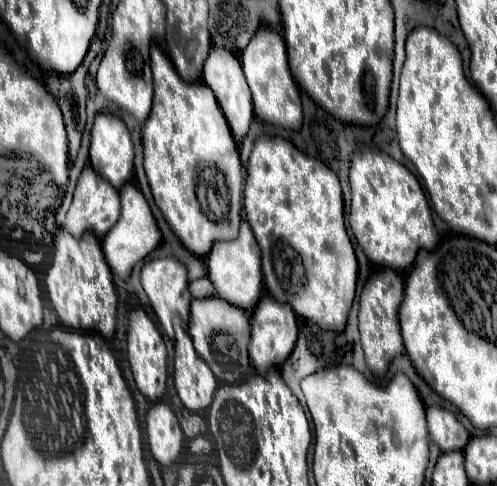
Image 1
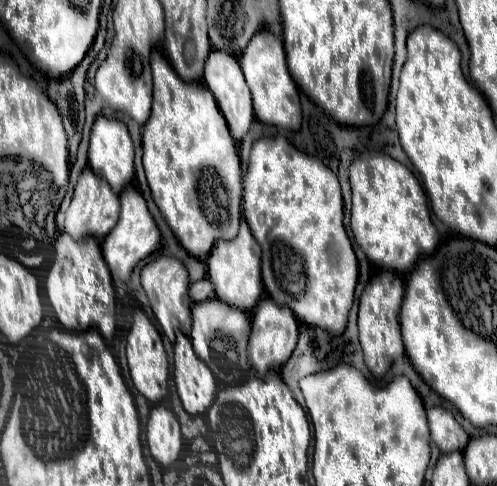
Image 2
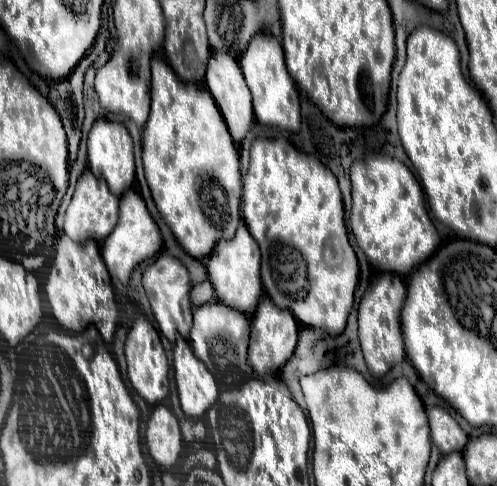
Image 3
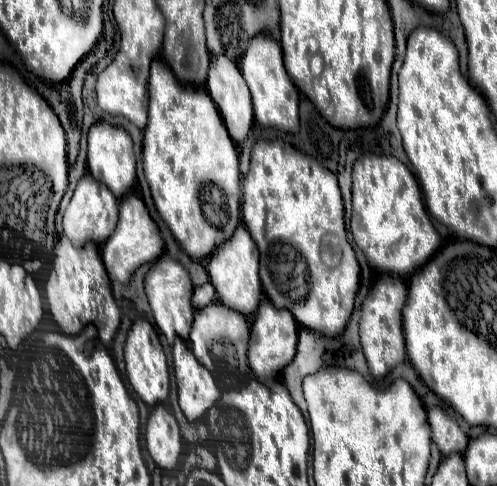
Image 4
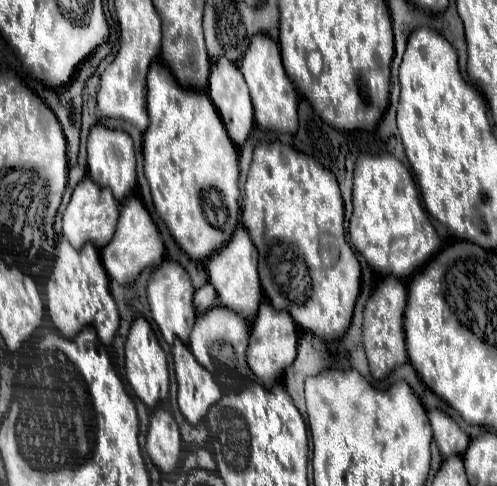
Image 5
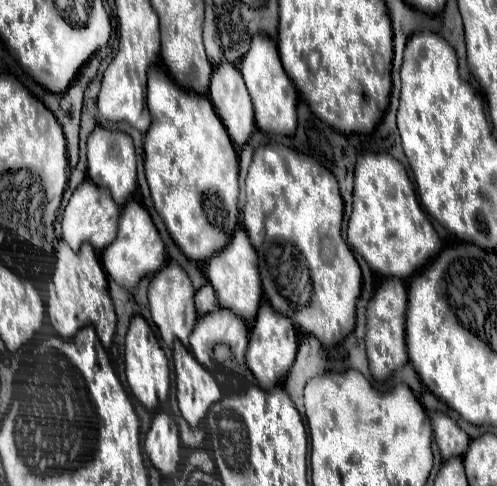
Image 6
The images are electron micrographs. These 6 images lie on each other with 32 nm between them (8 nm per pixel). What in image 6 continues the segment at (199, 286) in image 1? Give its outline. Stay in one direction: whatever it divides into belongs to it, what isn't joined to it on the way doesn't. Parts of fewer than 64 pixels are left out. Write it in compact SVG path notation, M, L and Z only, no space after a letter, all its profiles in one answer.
M204 284L196 292L196 310L198 310L198 316L206 316L208 312L218 310L218 302L216 302L216 294L212 292L212 284Z

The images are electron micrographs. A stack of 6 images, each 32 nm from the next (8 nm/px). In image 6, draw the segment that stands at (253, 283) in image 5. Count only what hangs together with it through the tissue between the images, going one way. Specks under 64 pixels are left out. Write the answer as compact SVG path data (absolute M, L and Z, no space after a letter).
M238 228L234 232L234 236L232 236L228 248L224 248L224 252L218 252L216 256L212 256L212 260L208 260L206 274L208 274L208 282L212 284L212 288L216 292L216 298L220 300L220 306L232 310L236 316L240 316L248 324L252 324L256 318L260 300L262 300L262 284L260 284L256 250L252 248L248 234L242 228Z

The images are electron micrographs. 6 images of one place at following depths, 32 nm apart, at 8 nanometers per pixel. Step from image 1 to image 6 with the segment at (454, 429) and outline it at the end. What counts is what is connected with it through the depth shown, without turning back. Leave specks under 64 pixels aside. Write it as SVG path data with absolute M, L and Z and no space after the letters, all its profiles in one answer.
M434 412L432 426L434 426L434 438L438 444L438 450L444 460L452 456L464 456L464 452L468 450L470 438L450 416L442 412Z

